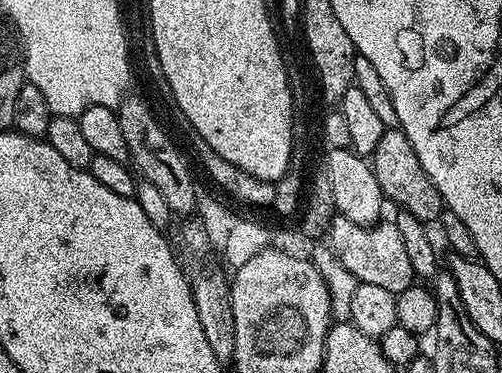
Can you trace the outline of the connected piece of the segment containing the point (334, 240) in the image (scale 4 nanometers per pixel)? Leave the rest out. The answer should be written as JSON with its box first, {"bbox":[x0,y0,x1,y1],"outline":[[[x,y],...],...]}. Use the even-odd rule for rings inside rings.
{"bbox":[328,215,416,294],"outline":[[[335,215],[328,233],[329,247],[334,249],[334,257],[358,280],[359,284],[381,286],[395,294],[411,288],[416,283],[412,261],[404,247],[404,238],[397,223],[379,222],[372,225],[353,224],[348,218]]]}

